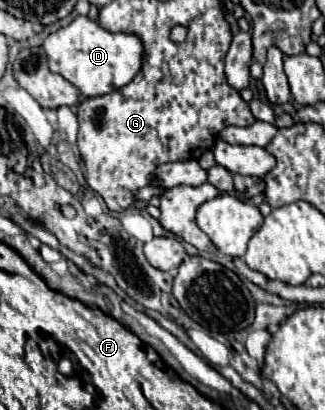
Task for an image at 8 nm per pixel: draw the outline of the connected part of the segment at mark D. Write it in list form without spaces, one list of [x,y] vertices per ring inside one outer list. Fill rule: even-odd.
[[[88,16],[74,18],[66,28],[46,36],[42,48],[48,54],[50,72],[64,76],[82,96],[104,96],[126,86],[142,64],[142,42],[134,34],[112,34],[92,22]]]

